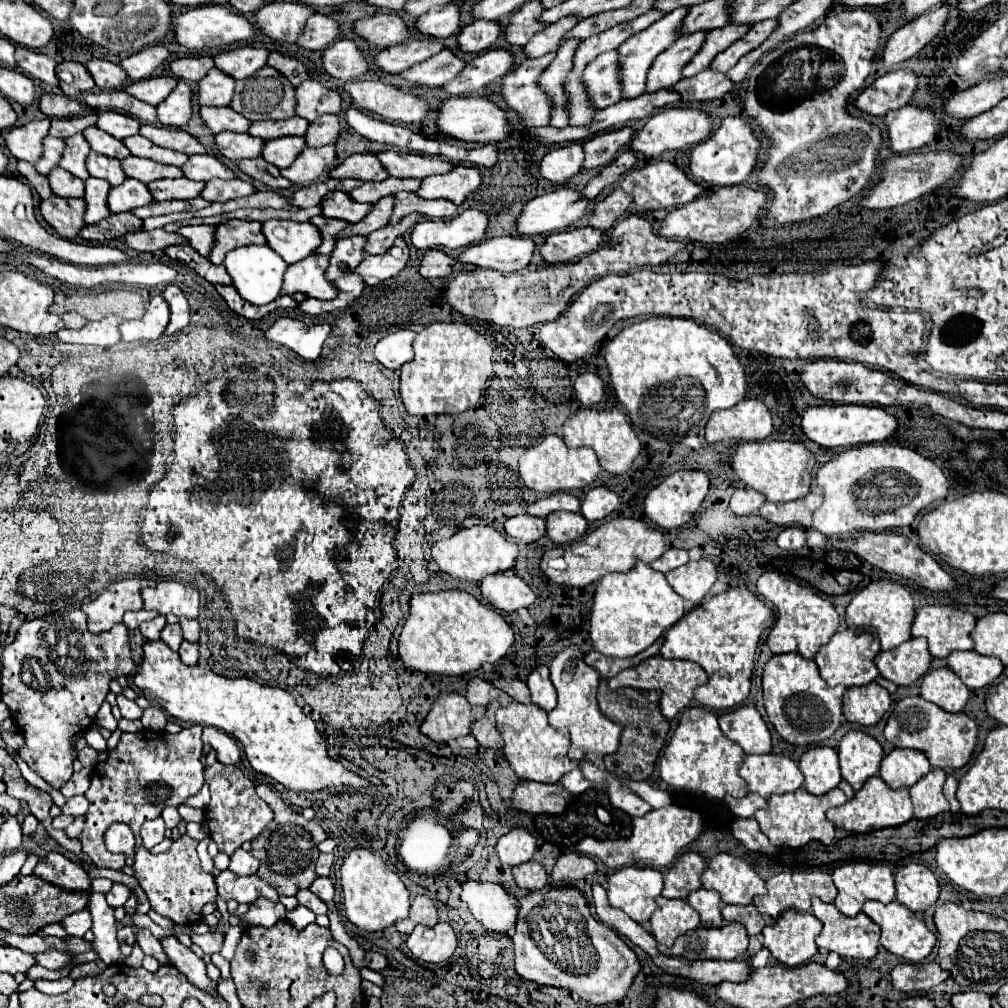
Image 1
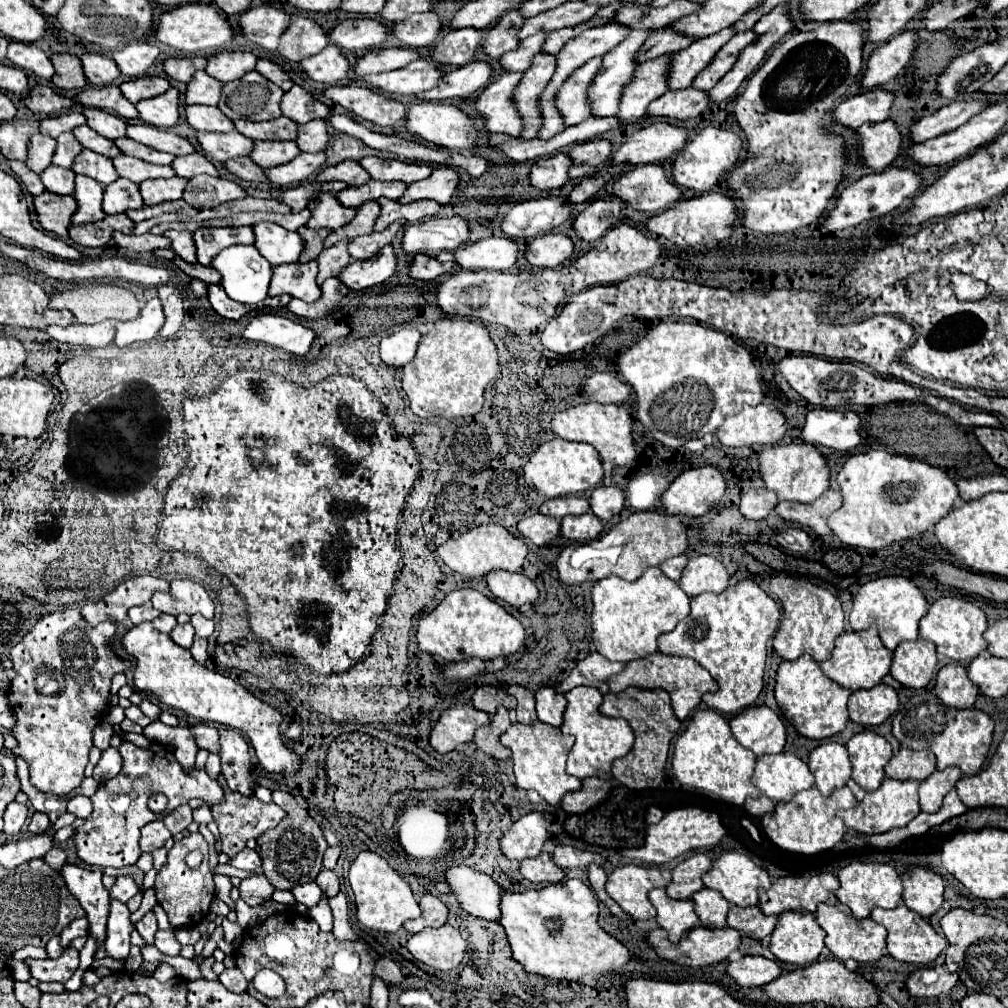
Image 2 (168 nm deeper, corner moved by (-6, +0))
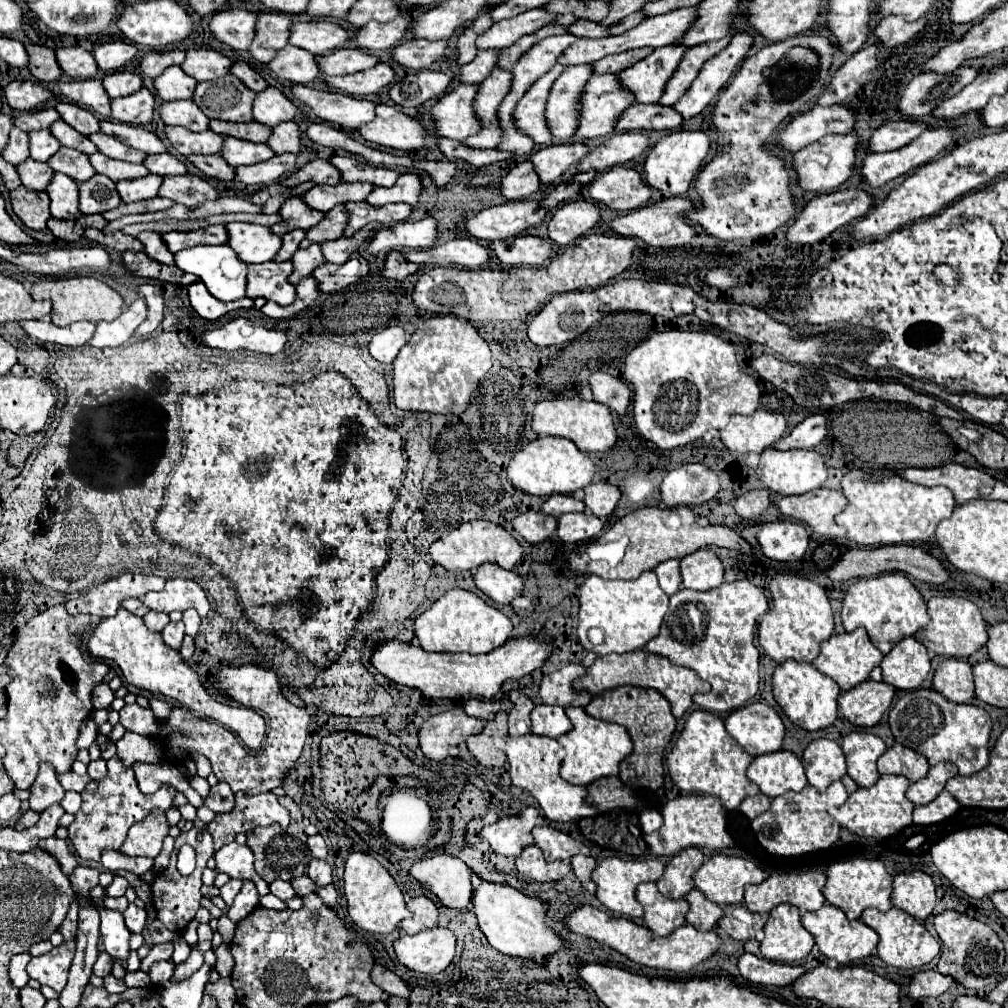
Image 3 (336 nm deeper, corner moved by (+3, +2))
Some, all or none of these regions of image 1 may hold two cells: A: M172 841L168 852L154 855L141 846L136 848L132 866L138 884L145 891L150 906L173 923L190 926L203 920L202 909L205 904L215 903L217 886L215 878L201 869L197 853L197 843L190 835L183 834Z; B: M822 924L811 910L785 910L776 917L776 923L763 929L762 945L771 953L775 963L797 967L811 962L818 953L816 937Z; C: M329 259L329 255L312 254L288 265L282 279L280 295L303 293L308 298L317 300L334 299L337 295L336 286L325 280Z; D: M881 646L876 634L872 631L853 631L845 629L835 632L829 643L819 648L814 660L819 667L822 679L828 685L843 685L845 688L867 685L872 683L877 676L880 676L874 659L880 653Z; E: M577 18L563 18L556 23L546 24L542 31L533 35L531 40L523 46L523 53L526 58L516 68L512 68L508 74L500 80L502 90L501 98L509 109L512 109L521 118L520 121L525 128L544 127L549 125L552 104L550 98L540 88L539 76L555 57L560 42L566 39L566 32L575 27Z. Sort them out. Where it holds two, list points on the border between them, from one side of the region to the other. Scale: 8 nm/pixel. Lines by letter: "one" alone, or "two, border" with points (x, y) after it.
A: one
B: one
C: one
D: one
E: two, border (555, 52), (548, 52), (539, 57), (526, 58)

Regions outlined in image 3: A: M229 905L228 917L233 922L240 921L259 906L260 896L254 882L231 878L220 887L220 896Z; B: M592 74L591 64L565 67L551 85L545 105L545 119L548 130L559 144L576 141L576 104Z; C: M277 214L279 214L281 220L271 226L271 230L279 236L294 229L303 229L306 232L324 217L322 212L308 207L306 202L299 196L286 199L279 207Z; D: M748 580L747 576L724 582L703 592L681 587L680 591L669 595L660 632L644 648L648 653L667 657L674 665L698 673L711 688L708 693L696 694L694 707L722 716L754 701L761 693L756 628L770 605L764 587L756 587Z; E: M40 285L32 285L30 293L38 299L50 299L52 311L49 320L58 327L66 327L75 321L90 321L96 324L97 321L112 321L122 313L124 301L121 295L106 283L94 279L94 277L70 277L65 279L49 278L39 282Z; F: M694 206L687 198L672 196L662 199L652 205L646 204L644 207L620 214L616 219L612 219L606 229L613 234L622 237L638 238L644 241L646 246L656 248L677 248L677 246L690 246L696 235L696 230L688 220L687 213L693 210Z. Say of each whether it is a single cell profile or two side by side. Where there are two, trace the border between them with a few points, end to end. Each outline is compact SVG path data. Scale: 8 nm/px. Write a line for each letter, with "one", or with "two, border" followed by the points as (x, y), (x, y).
A: two, border (243, 880), (240, 890), (231, 902), (231, 906)
B: one
C: one
D: one
E: one
F: one

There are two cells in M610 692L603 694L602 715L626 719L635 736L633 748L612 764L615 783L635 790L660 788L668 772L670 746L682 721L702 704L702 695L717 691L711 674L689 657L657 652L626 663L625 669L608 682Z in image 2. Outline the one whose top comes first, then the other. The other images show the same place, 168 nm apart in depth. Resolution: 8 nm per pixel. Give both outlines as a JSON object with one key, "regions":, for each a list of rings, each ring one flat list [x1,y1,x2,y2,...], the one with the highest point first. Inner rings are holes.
{"regions":[[[657,652,626,663,625,669,608,682,610,692,619,693,631,687,660,688,668,693,677,719,684,721,702,704,702,695,717,691,718,686,711,674,689,657,676,657]],[[637,687,625,689,617,694,607,692,603,694,599,711,607,717,626,719,635,736,633,748,629,753,612,764,610,773,615,783,633,790,660,788,668,772,670,746,682,726,682,721,677,719,673,712,668,693,660,688]]]}

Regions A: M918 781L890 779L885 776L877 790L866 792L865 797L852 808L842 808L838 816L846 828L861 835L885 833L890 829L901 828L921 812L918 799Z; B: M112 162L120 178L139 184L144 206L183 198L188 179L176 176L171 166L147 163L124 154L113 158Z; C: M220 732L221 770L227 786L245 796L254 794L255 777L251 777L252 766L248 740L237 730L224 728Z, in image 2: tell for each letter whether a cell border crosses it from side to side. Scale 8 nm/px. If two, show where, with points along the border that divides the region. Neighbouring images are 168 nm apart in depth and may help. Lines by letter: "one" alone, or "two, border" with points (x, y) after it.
A: one
B: two, border (176, 176), (150, 178), (143, 180), (139, 184)
C: one

